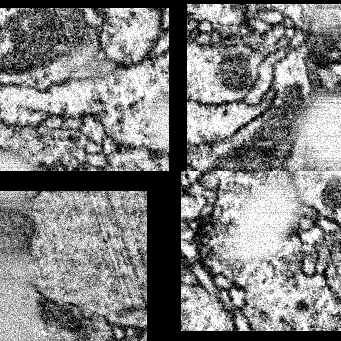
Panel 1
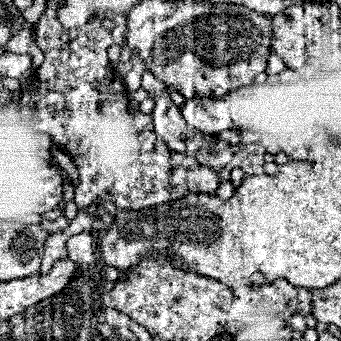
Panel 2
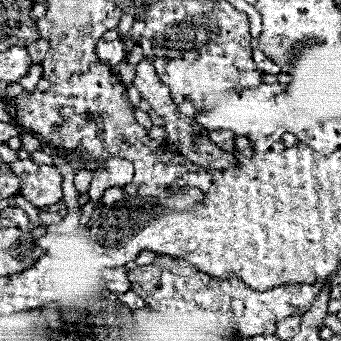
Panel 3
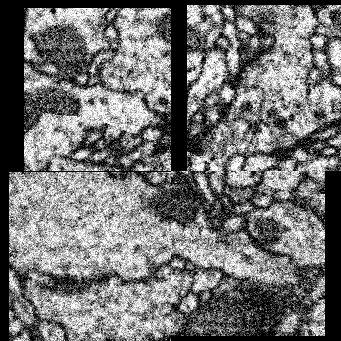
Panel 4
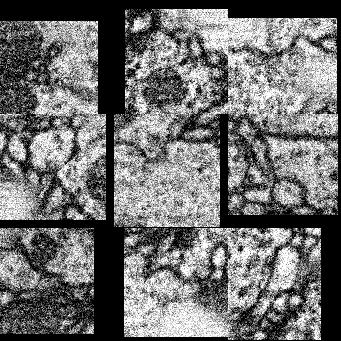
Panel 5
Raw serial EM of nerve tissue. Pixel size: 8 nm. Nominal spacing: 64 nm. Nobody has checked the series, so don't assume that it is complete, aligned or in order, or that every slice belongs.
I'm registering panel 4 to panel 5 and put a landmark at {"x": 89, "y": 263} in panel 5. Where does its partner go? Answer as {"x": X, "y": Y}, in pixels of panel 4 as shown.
{"x": 312, "y": 246}

